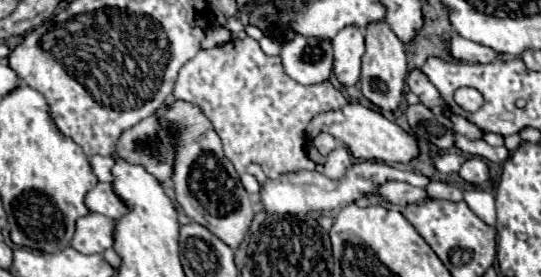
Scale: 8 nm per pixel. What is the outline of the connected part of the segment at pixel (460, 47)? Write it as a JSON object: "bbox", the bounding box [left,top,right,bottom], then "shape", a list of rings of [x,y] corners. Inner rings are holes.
{"bbox":[449,35,499,63],"shape":[[[455,35],[449,41],[449,51],[459,61],[469,61],[469,63],[493,63],[493,61],[499,61],[499,53],[495,49],[479,45],[479,43],[469,41],[469,39],[463,39],[459,35]]]}

